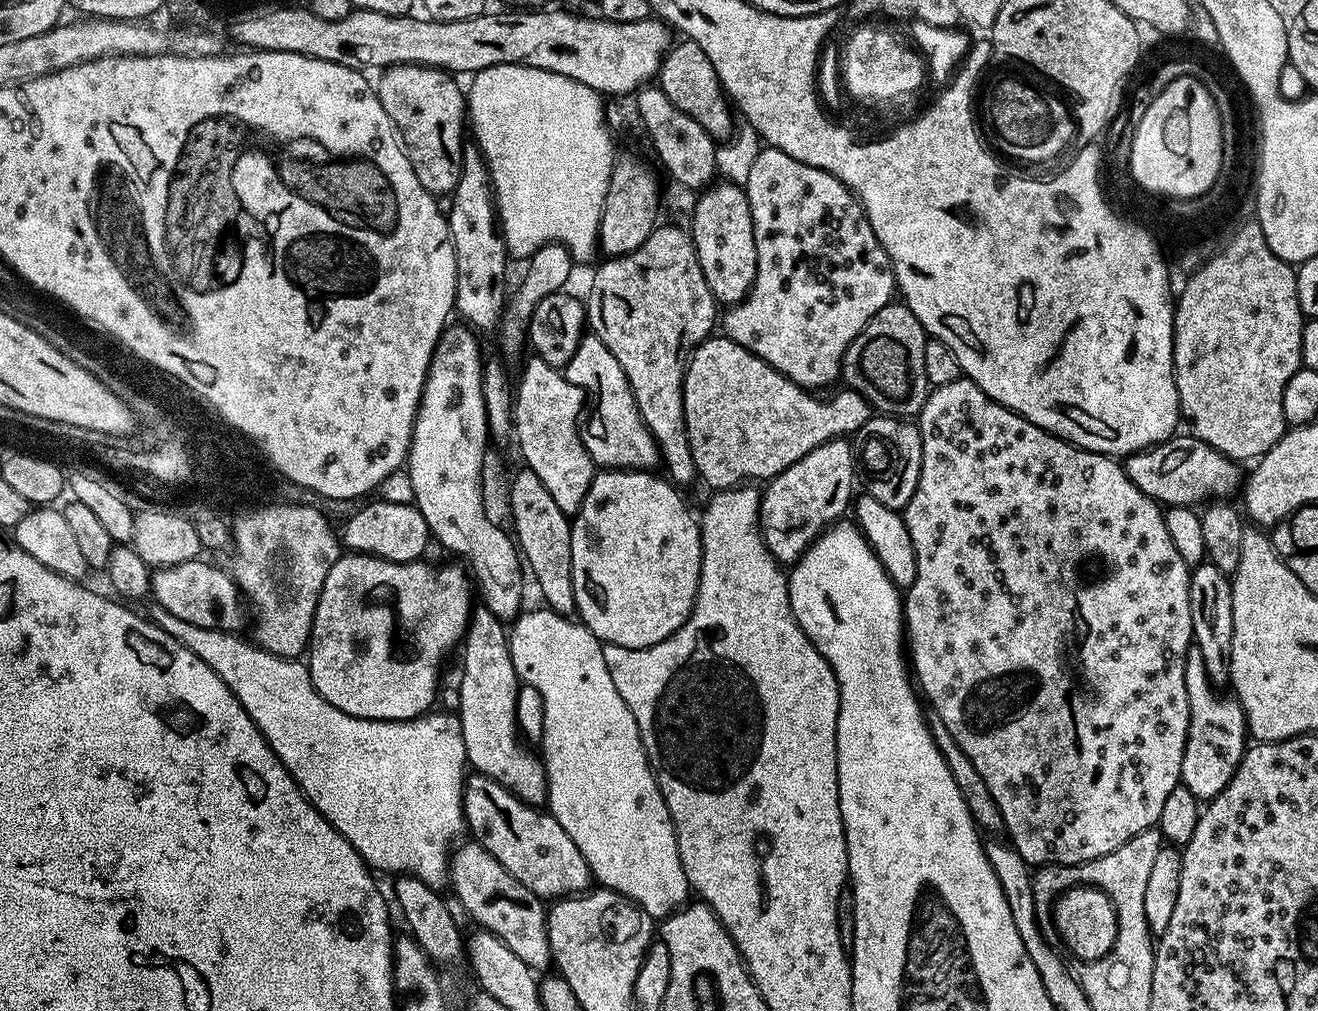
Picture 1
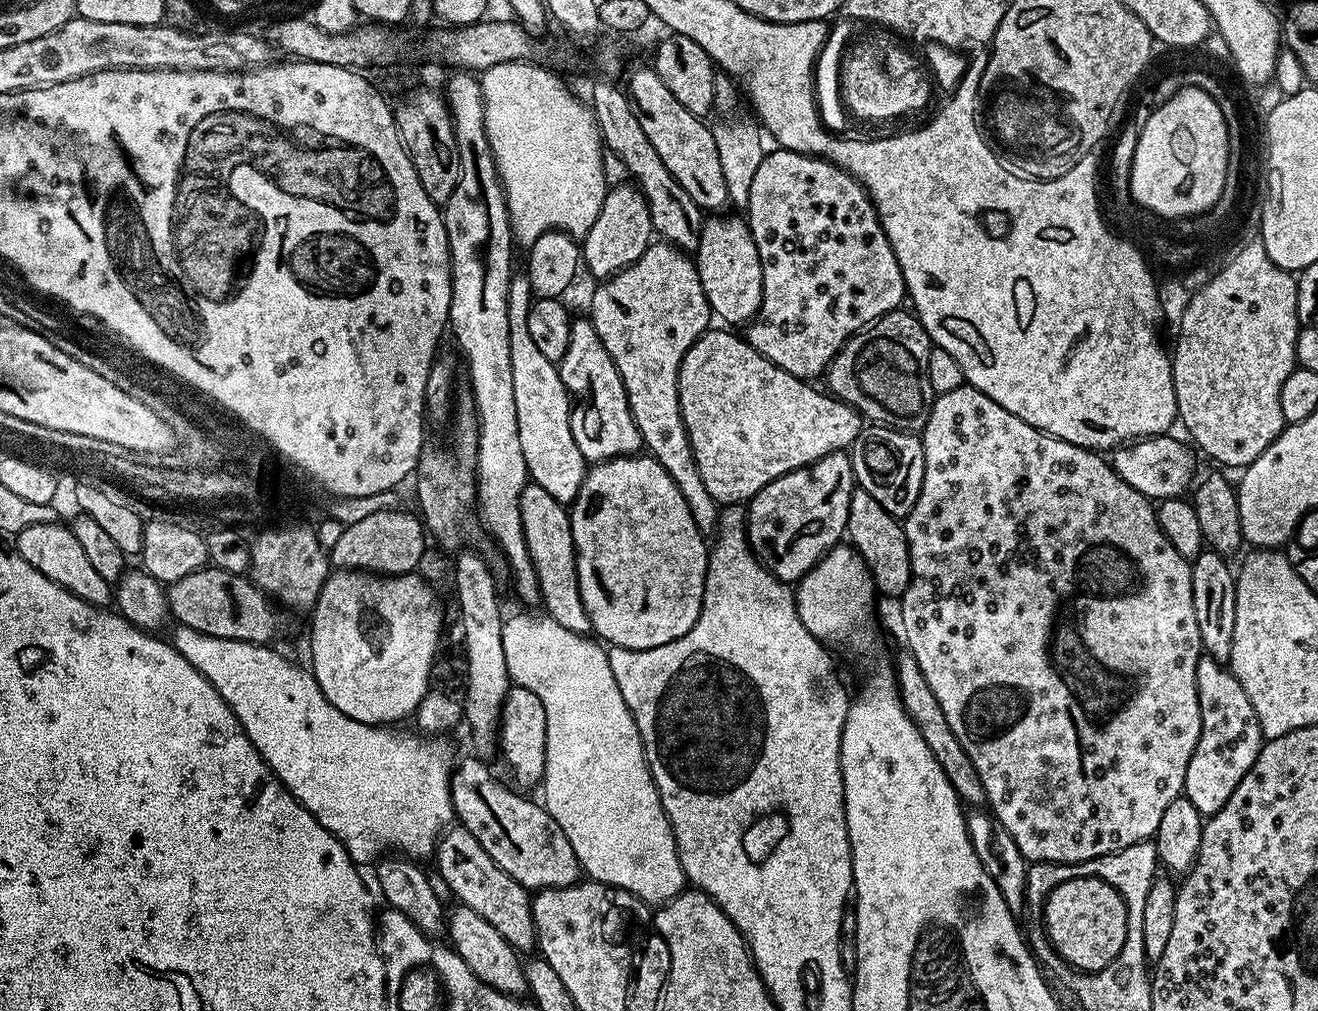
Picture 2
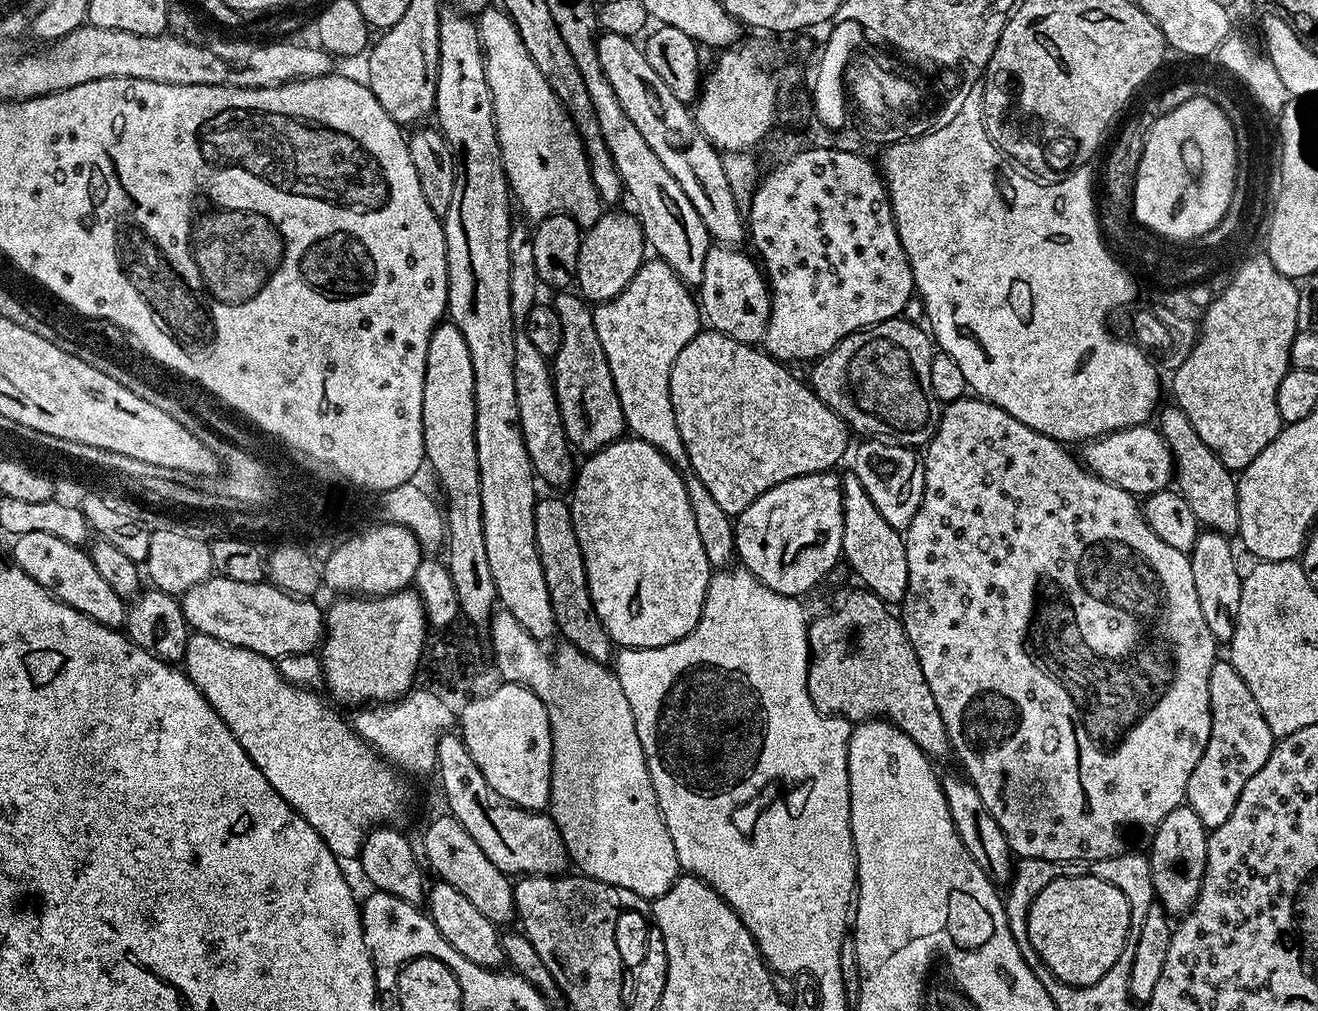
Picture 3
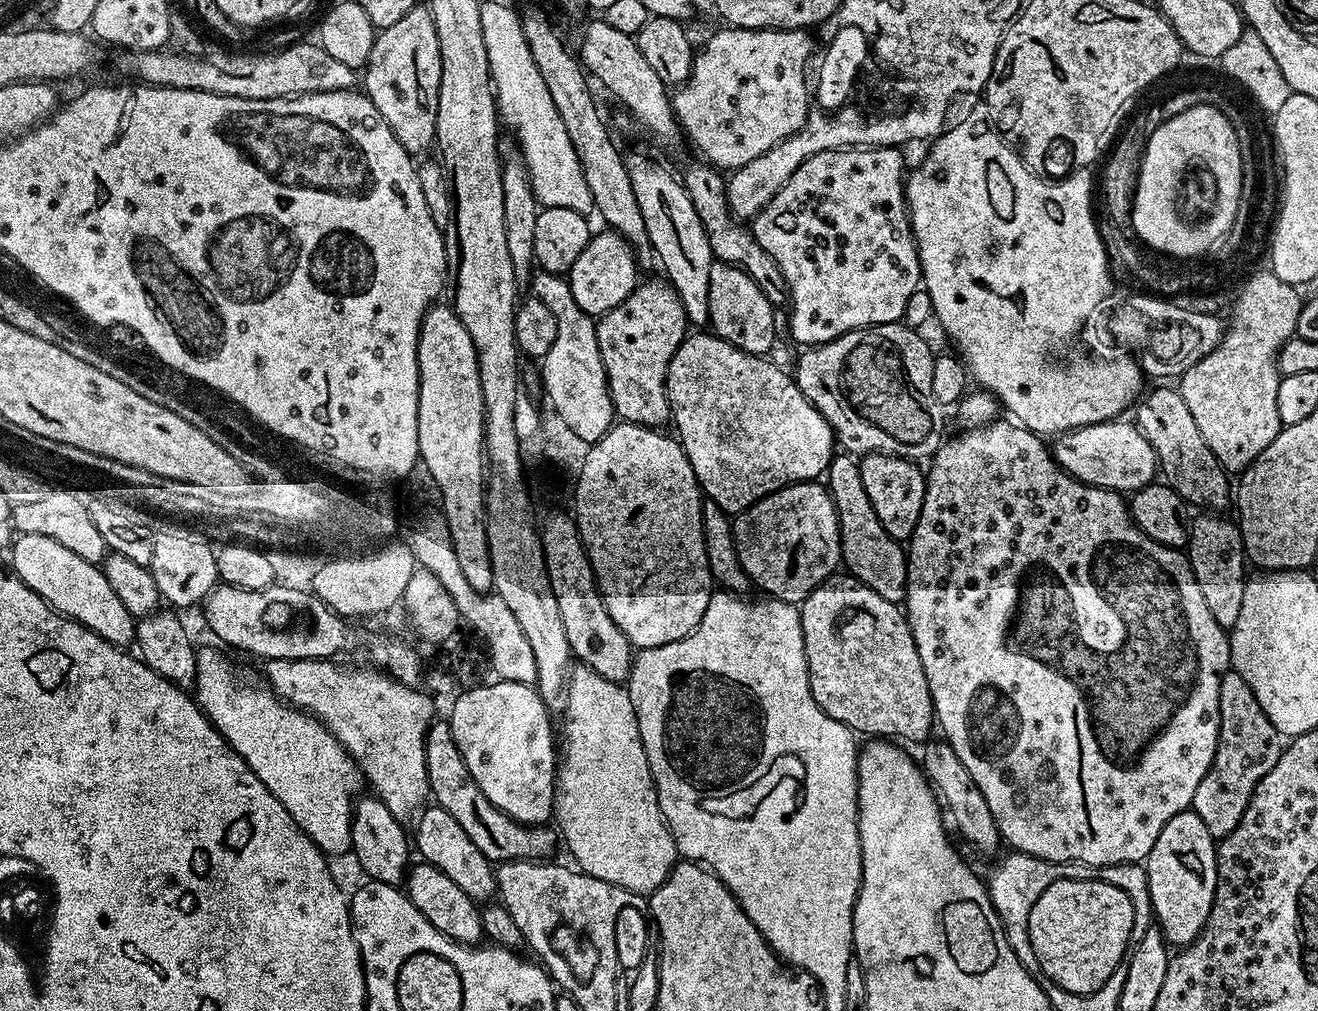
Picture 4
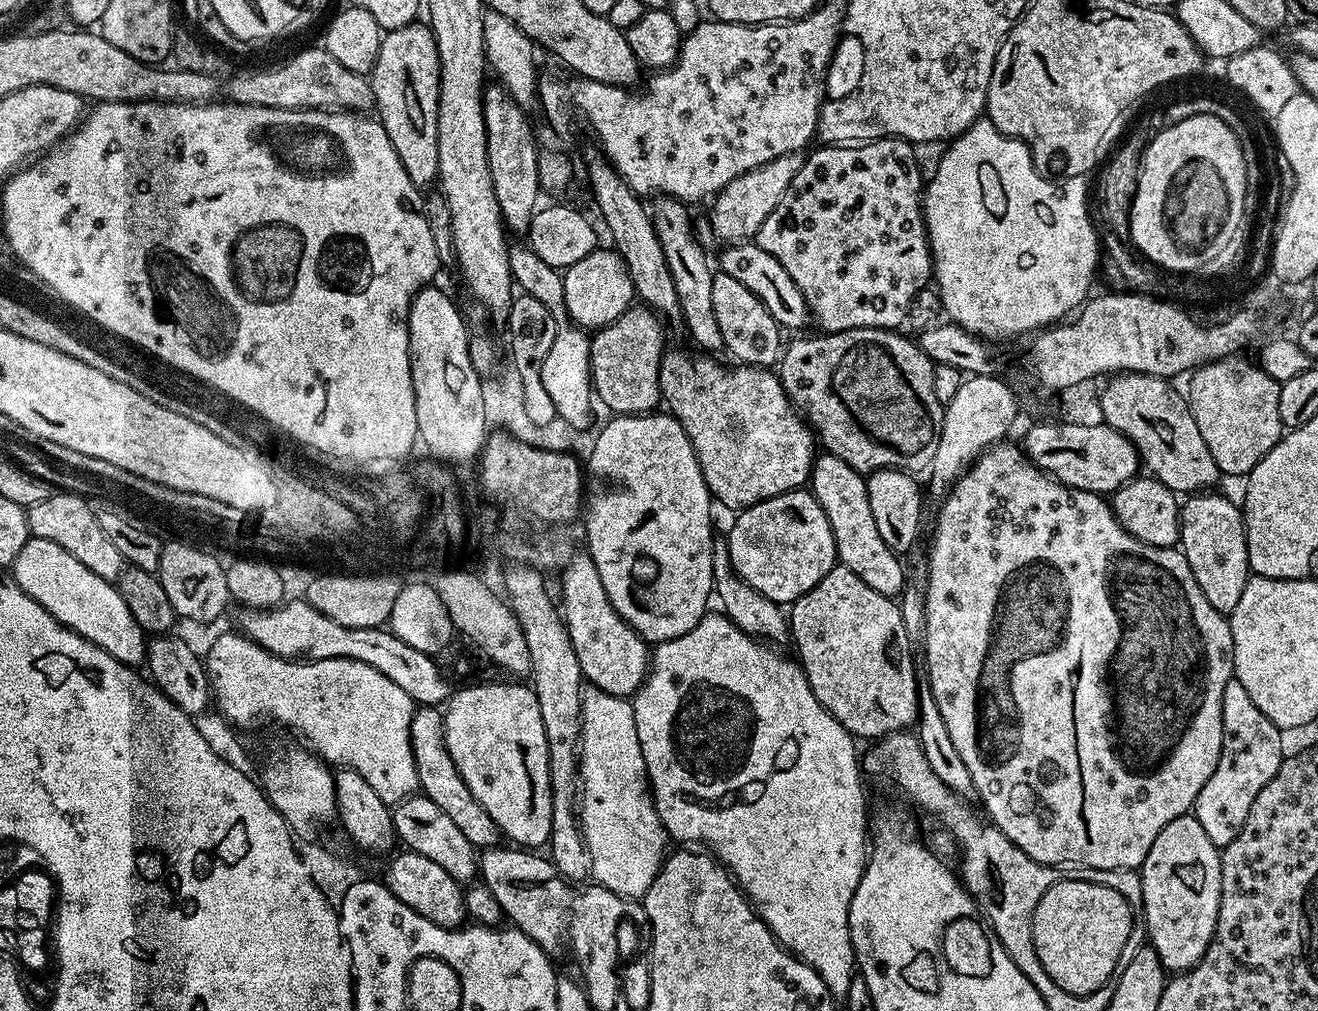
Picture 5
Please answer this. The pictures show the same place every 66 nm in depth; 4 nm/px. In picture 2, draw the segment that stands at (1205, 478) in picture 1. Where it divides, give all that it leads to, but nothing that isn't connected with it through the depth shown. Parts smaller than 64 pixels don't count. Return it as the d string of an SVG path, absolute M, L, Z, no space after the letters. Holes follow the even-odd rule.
M1172 434L1145 436L1119 445L1111 453L1110 463L1118 474L1118 478L1122 478L1122 482L1134 486L1134 490L1138 490L1138 494L1147 496L1153 502L1175 500L1183 497L1193 487L1194 477L1197 475L1197 453L1183 439L1181 440L1175 440Z

